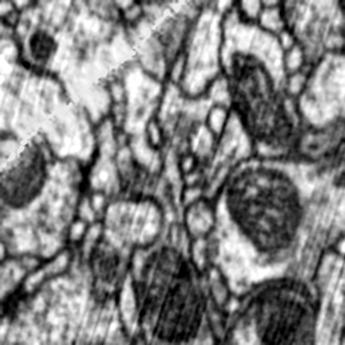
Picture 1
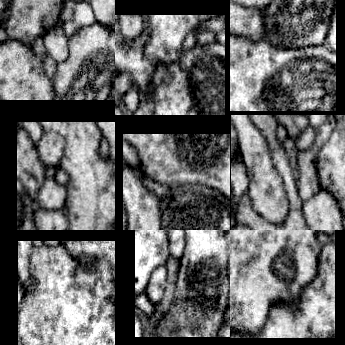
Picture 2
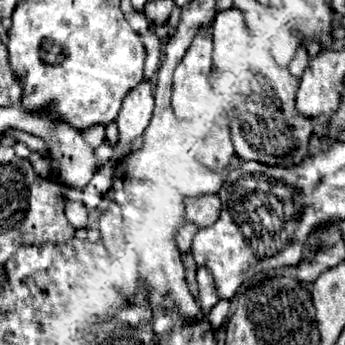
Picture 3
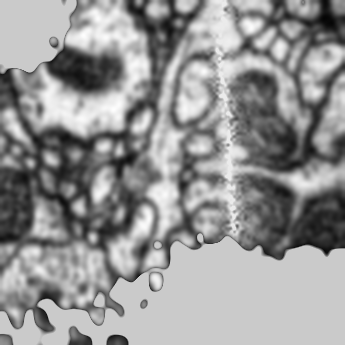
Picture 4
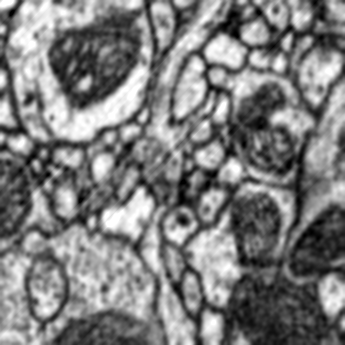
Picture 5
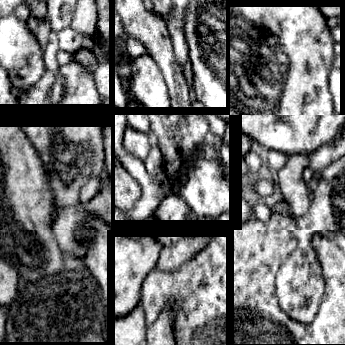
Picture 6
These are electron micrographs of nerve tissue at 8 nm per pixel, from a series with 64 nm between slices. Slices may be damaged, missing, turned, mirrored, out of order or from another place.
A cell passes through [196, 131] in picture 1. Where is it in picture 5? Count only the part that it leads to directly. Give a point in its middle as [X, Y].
[202, 132]

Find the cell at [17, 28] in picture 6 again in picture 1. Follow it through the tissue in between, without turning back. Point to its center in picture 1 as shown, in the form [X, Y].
[335, 90]

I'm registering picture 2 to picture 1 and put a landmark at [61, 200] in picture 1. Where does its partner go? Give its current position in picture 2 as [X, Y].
[169, 106]

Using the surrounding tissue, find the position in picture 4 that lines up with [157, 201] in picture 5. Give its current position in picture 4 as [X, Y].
[157, 212]

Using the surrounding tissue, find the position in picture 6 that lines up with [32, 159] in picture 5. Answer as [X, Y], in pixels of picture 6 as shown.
[324, 158]

